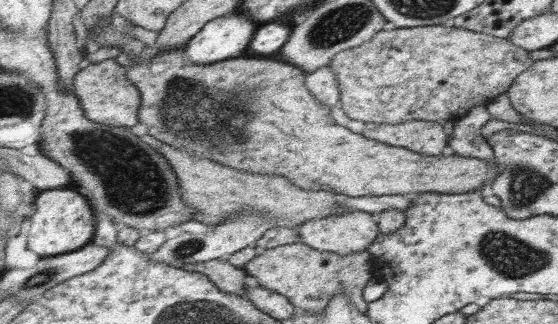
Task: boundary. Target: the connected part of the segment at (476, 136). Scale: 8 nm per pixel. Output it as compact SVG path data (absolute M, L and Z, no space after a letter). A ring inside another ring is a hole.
M483 104L475 105L463 117L453 121L449 135L449 146L453 148L453 154L485 158L488 164L494 164L495 154L492 147L480 135L490 118L487 104Z

